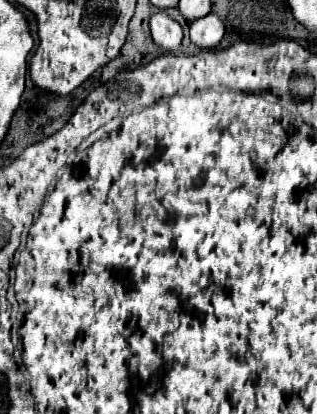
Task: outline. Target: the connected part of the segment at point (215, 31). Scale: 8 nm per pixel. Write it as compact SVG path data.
M210 12L202 16L202 20L190 22L190 40L200 48L214 48L224 36L224 24L222 20Z

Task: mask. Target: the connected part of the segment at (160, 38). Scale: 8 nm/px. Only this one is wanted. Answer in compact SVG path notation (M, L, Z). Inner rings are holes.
M156 12L150 18L152 38L158 46L166 50L176 50L182 42L182 28L176 20L172 20L166 12Z

